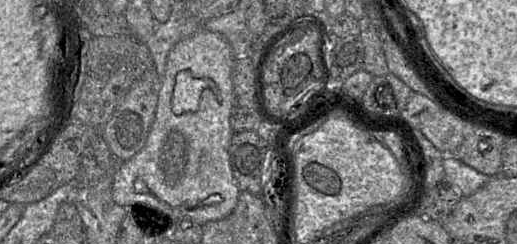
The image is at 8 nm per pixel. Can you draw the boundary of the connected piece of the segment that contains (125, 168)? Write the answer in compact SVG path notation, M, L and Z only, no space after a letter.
M200 29L192 36L181 40L170 50L166 61L165 73L162 78L161 89L158 94L155 119L150 128L146 143L132 158L124 162L117 162L114 168L112 199L116 204L123 207L133 205L135 206L134 213L136 213L136 210L138 212L138 206L144 207L146 209L139 210L147 211L150 215L160 218L162 221L168 221L169 223L170 220L174 222L178 219L190 218L200 224L205 224L209 221L223 219L234 210L237 205L240 190L232 176L229 157L229 145L233 136L233 130L230 126L230 116L234 108L234 92L231 79L233 59L233 50L227 39L219 33L211 32L206 29Z

